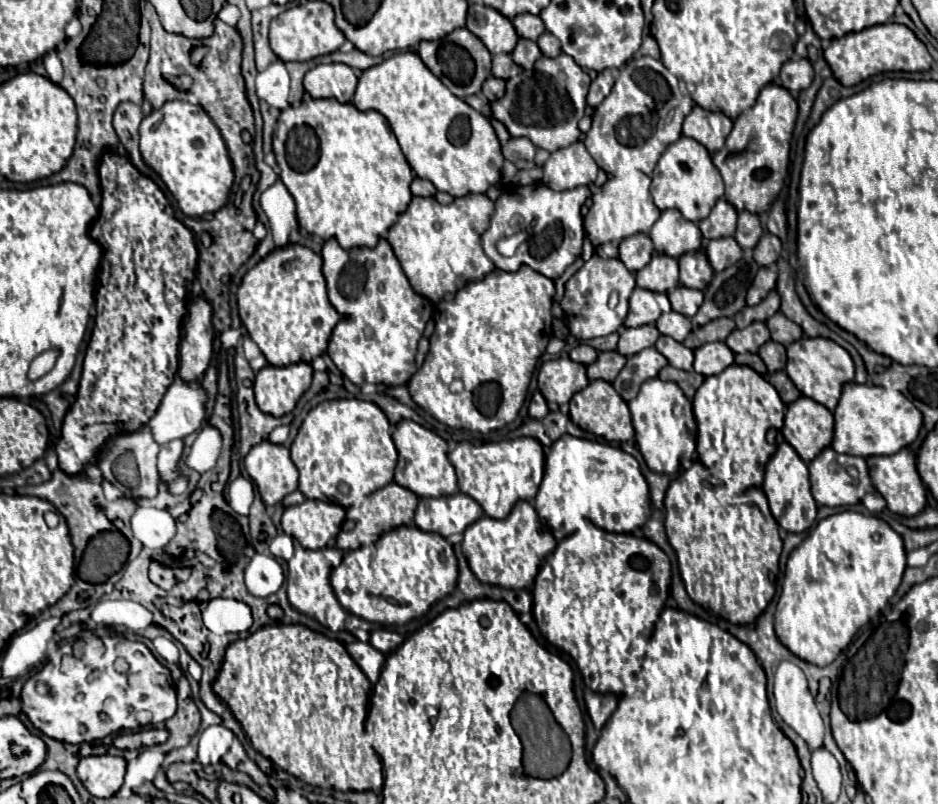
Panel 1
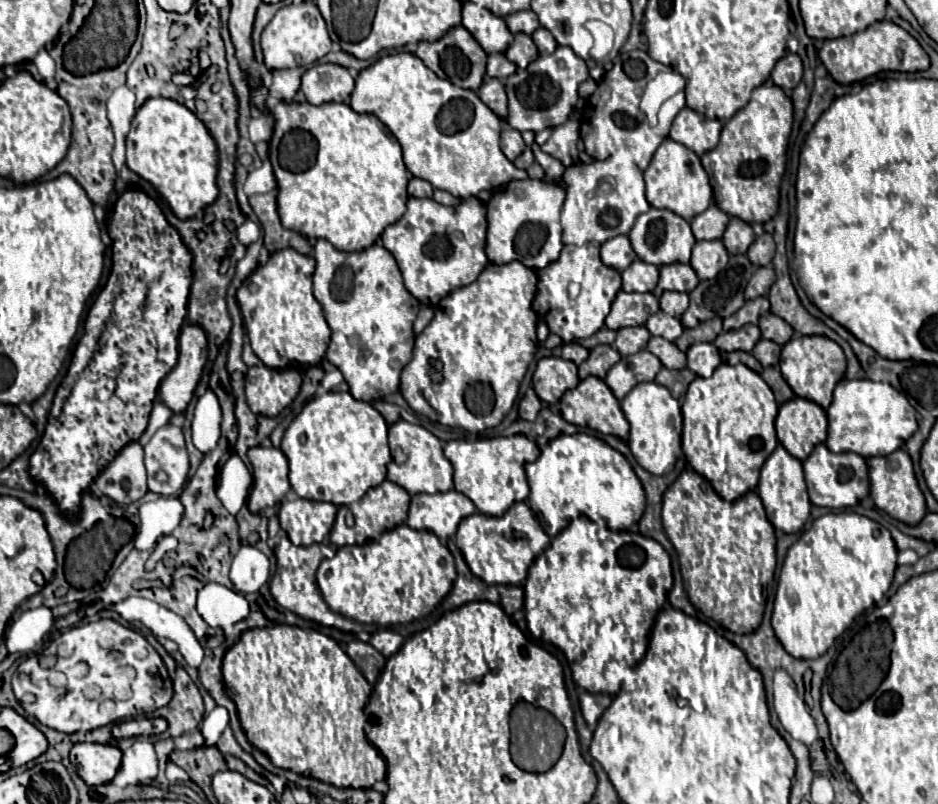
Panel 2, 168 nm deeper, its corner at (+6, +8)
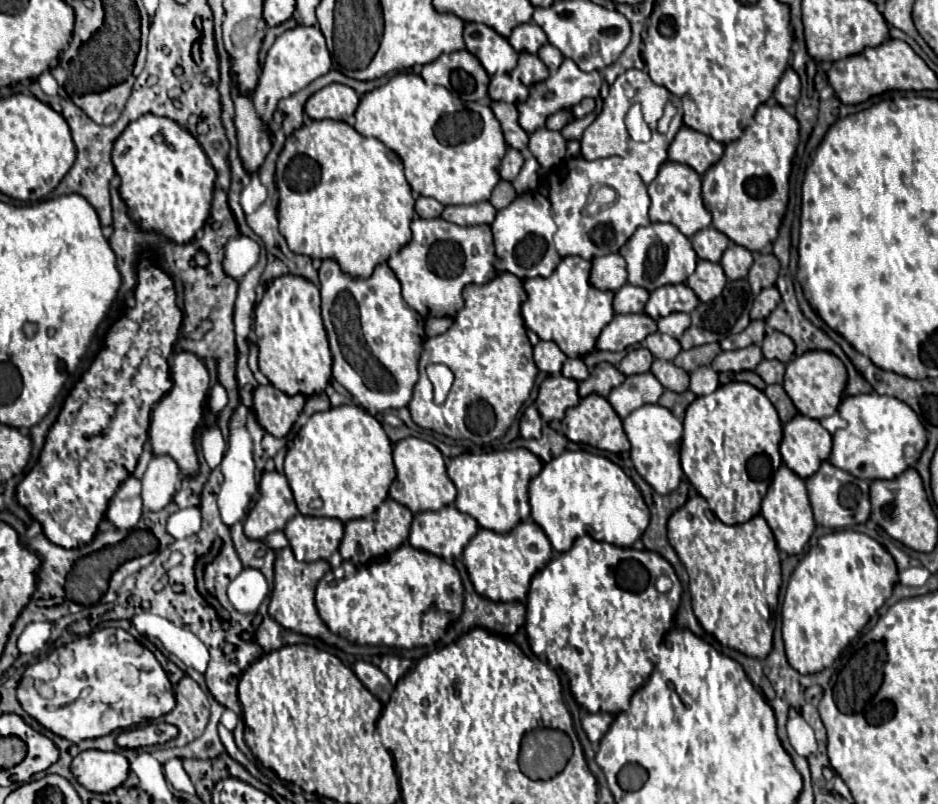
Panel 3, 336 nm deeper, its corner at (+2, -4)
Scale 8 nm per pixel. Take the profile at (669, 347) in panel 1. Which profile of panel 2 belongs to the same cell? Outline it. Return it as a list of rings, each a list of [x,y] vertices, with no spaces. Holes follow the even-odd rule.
[[[651,338],[647,350],[649,350],[651,354],[655,354],[665,368],[683,370],[683,368],[687,366],[687,356],[685,356],[673,342],[669,342],[669,340]]]

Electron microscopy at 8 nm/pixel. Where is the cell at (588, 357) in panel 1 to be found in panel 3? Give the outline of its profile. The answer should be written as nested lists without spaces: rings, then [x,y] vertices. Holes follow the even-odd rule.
[[[575,358],[575,360],[567,360],[563,364],[563,376],[581,382],[581,380],[585,380],[589,376],[589,370],[587,370],[587,366],[585,366],[585,362],[581,358]]]

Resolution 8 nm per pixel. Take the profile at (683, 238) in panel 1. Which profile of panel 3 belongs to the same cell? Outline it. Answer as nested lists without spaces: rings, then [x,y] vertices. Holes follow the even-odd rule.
[[[653,222],[645,228],[637,228],[635,234],[627,240],[627,244],[619,250],[619,254],[627,262],[627,282],[643,286],[645,290],[653,292],[665,284],[679,284],[685,282],[695,272],[697,254],[687,236],[683,236],[673,224]]]

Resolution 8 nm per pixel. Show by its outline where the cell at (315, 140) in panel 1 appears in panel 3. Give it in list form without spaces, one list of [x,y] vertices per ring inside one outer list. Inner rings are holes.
[[[313,120],[313,122],[307,122],[303,124],[299,130],[295,130],[287,142],[285,142],[285,148],[281,150],[279,158],[277,158],[277,170],[275,170],[275,178],[277,178],[277,190],[279,190],[279,208],[277,208],[277,214],[279,214],[279,230],[281,234],[285,236],[289,248],[295,252],[295,254],[305,254],[305,256],[311,256],[311,258],[317,258],[317,260],[323,260],[323,258],[335,258],[341,266],[341,270],[345,274],[351,274],[355,278],[367,278],[371,276],[373,268],[377,264],[383,264],[387,262],[387,258],[397,252],[401,246],[405,246],[411,238],[411,220],[413,220],[413,192],[411,192],[411,186],[409,182],[405,180],[405,174],[403,174],[403,162],[401,158],[391,150],[387,148],[381,140],[377,138],[367,138],[363,134],[359,134],[353,126],[349,126],[347,122],[339,122],[339,120]]]

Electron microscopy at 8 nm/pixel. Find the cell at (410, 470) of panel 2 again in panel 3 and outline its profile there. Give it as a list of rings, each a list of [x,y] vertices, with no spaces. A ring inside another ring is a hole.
[[[403,438],[393,446],[393,460],[397,468],[397,480],[389,488],[389,496],[411,512],[439,510],[455,502],[455,484],[447,476],[443,454],[421,438]]]

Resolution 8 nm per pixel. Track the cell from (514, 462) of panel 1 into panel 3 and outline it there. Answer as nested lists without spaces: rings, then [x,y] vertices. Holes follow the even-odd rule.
[[[517,448],[493,450],[481,454],[463,453],[449,460],[447,474],[457,488],[455,506],[461,512],[473,516],[481,528],[487,528],[493,532],[509,532],[511,528],[515,528],[515,524],[519,524],[519,520],[527,520],[531,516],[529,482],[533,476],[537,476],[541,472],[541,468],[543,468],[543,464],[533,452],[527,452],[527,448]]]

